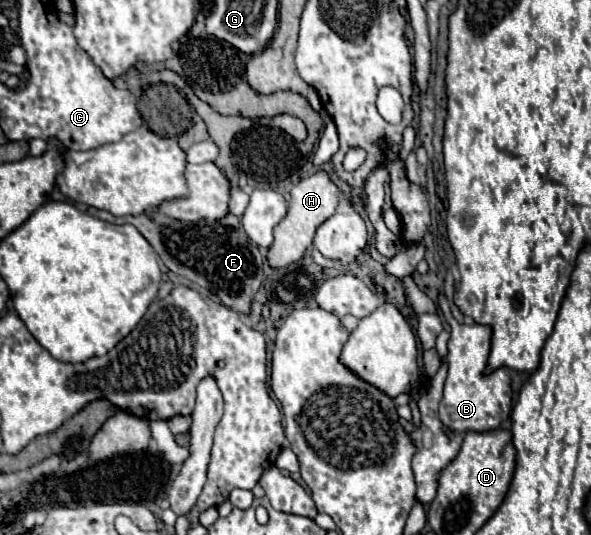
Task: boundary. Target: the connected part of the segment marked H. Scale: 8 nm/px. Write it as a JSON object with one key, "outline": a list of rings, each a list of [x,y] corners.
{"outline":[[[317,171],[315,175],[301,179],[291,189],[291,201],[289,201],[289,211],[285,219],[275,227],[275,243],[269,249],[269,265],[273,269],[279,269],[301,259],[307,247],[313,243],[317,227],[337,211],[337,207],[341,205],[341,199],[343,199],[341,189],[333,183],[333,179],[325,171]]]}

